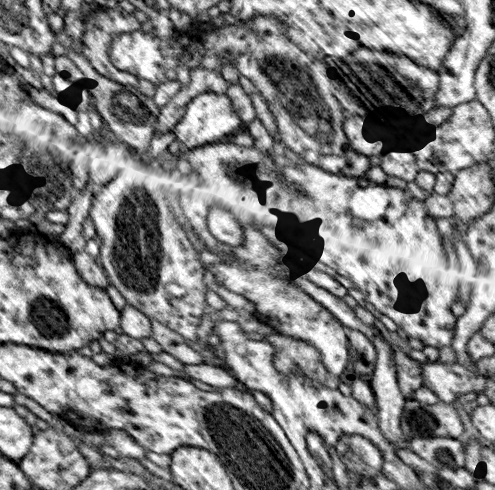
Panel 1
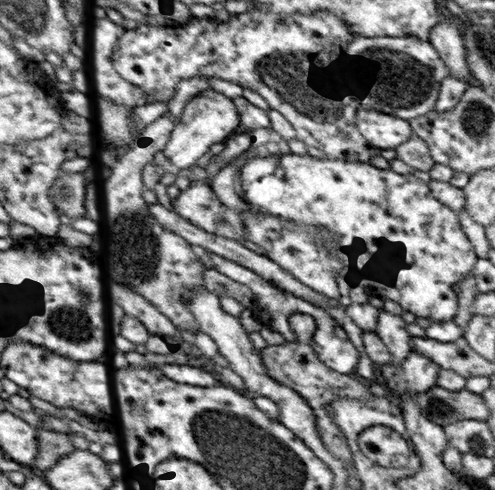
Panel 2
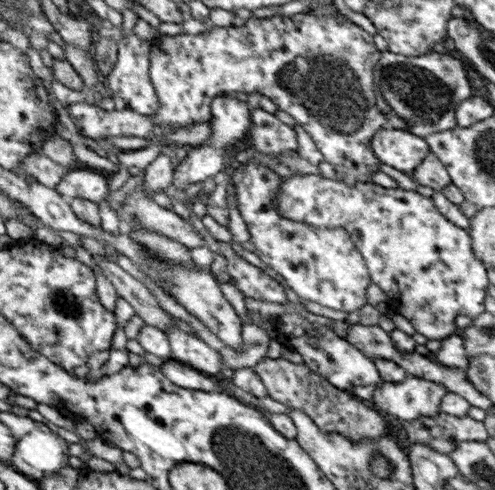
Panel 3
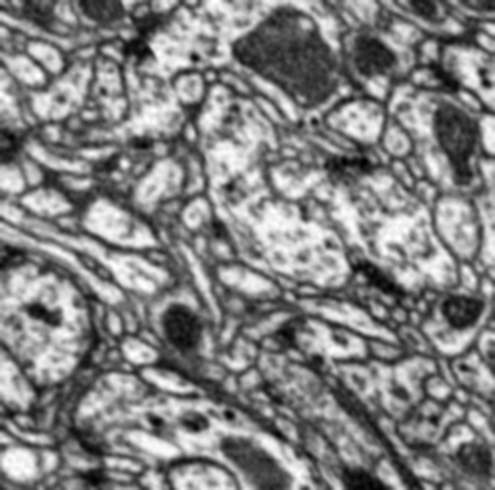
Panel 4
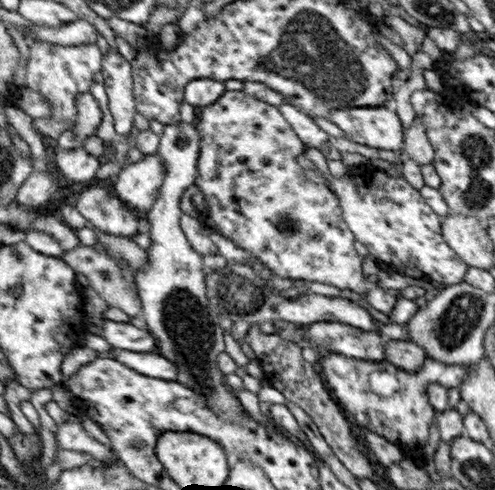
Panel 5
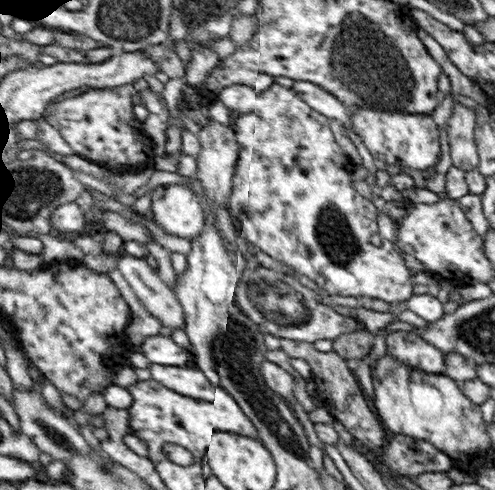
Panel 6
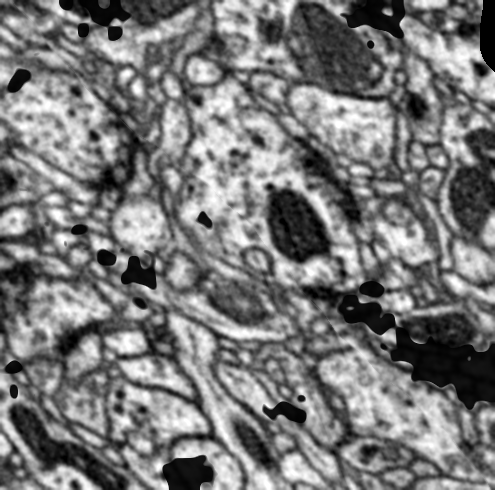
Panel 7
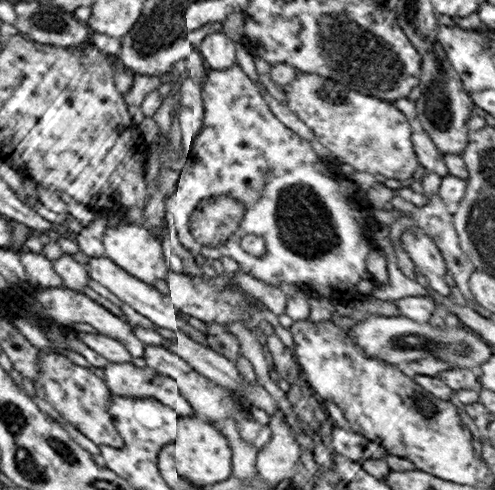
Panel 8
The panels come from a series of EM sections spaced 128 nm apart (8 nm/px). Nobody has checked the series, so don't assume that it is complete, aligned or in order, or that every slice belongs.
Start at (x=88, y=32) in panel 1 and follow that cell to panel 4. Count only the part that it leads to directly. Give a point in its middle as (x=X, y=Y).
(x=108, y=89)

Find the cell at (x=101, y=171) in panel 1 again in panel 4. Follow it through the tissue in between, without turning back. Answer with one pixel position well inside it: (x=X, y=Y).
(x=46, y=202)

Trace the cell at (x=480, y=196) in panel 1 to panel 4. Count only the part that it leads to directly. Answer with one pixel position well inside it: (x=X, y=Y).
(x=455, y=217)

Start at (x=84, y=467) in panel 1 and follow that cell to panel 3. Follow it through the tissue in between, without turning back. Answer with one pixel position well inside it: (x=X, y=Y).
(x=63, y=487)

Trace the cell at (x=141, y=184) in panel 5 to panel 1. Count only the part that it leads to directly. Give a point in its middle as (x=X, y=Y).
(x=207, y=117)

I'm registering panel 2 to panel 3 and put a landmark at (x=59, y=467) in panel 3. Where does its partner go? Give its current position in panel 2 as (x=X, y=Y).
(x=72, y=462)

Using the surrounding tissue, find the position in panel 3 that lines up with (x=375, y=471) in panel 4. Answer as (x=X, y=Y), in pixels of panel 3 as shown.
(x=379, y=473)

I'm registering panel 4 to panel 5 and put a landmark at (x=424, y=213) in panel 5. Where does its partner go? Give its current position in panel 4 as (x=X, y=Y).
(x=410, y=208)

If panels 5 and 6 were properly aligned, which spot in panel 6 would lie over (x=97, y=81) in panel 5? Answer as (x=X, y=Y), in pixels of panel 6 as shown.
(x=134, y=108)

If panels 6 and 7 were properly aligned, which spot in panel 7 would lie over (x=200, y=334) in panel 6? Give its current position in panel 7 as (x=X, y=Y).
(x=173, y=324)

